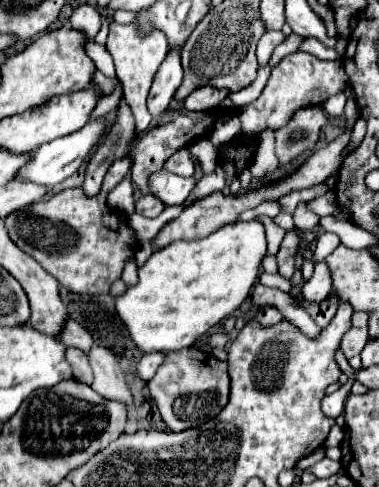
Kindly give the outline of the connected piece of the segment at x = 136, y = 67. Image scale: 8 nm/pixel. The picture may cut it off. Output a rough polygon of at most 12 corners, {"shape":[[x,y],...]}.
{"shape":[[112,22],[106,48],[142,134],[164,32]]}

